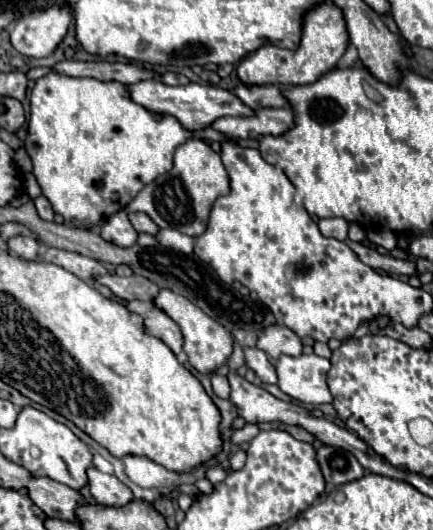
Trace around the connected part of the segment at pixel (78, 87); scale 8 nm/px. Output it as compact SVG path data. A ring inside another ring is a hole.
M49 72L35 82L31 90L31 116L27 122L25 148L33 162L33 174L41 186L43 196L51 202L55 214L65 218L71 228L91 230L103 226L107 218L123 210L121 202L131 202L157 176L169 172L173 166L173 152L191 138L197 140L227 140L213 128L187 130L169 114L155 114L125 96L123 84L105 84L89 78L57 76Z

